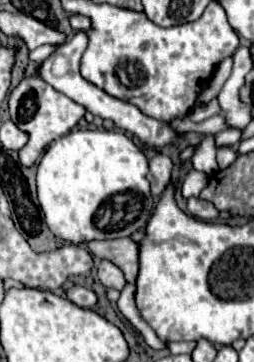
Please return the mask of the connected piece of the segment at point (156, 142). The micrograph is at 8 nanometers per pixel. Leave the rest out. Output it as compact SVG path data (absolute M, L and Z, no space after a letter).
M77 31L65 45L61 45L61 47L57 49L57 53L61 53L61 55L65 55L65 57L69 59L69 71L67 71L65 75L55 75L55 73L53 73L53 57L49 57L49 59L45 59L45 61L41 63L41 75L43 75L43 79L45 79L47 83L51 83L55 89L63 91L63 93L65 93L67 97L71 97L73 101L81 103L89 113L93 113L93 115L97 115L97 117L103 117L103 119L115 121L115 125L117 125L119 129L123 129L123 131L135 135L137 139L141 139L141 141L143 141L145 145L149 145L151 149L163 149L163 147L179 145L179 143L183 141L183 133L175 131L175 129L171 127L171 123L157 121L157 119L153 119L153 117L143 115L135 105L107 95L105 91L101 91L99 87L95 87L93 83L87 83L87 81L79 75L79 59L81 59L83 51L87 49L87 43L89 43L87 33Z

